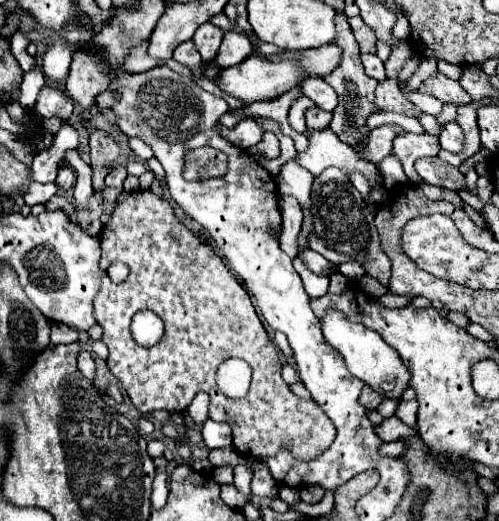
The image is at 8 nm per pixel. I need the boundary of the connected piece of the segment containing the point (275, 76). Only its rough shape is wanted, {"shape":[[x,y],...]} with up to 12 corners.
{"shape":[[333,43],[283,53],[281,63],[251,55],[223,69],[215,85],[243,105],[293,89],[303,73],[339,63]]}

